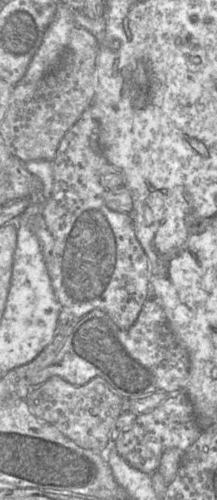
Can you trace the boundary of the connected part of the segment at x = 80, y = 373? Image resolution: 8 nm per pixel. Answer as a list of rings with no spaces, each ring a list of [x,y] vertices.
[[[151,292],[129,329],[120,329],[100,309],[92,310],[81,317],[53,361],[33,378],[31,390],[33,386],[39,386],[57,376],[74,386],[82,386],[94,378],[102,378],[123,400],[153,393],[171,395],[184,391],[189,367],[187,350],[174,333],[162,304]]]

